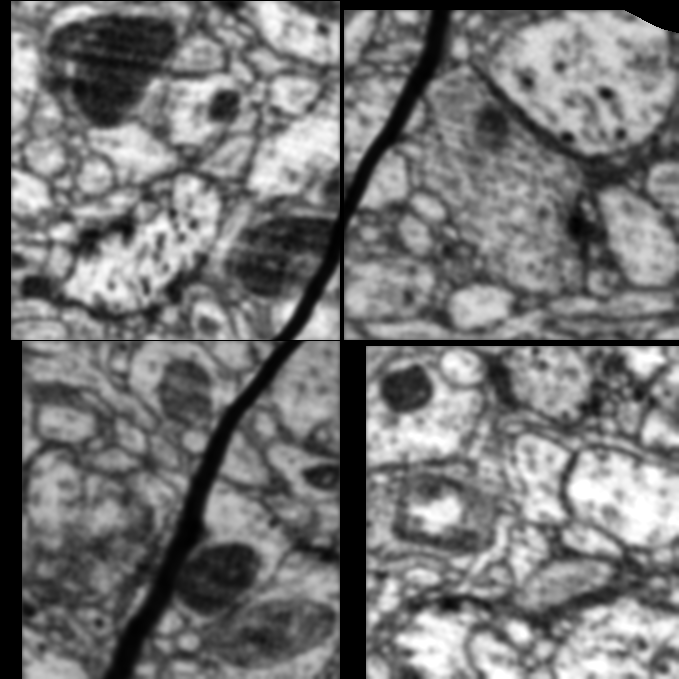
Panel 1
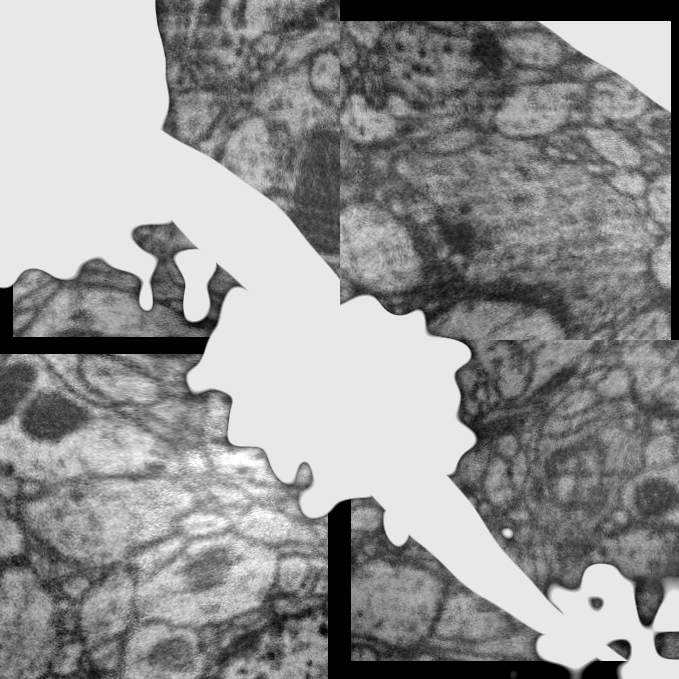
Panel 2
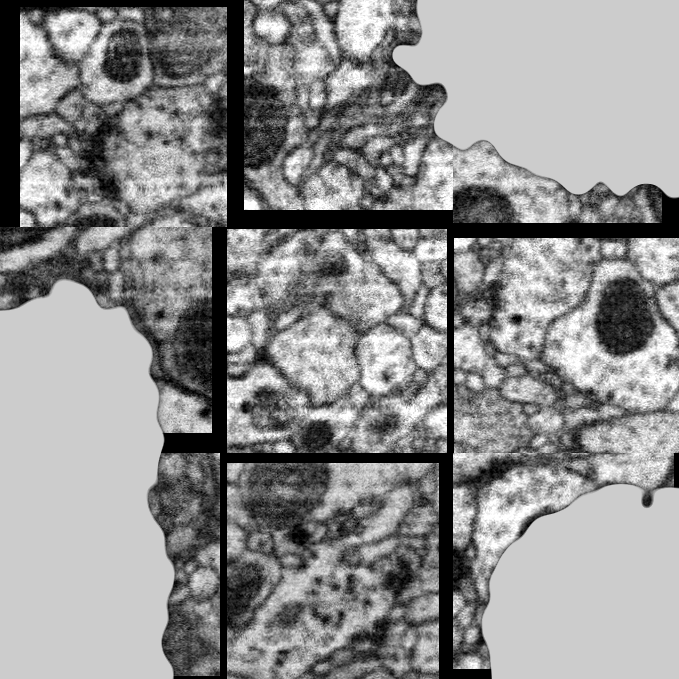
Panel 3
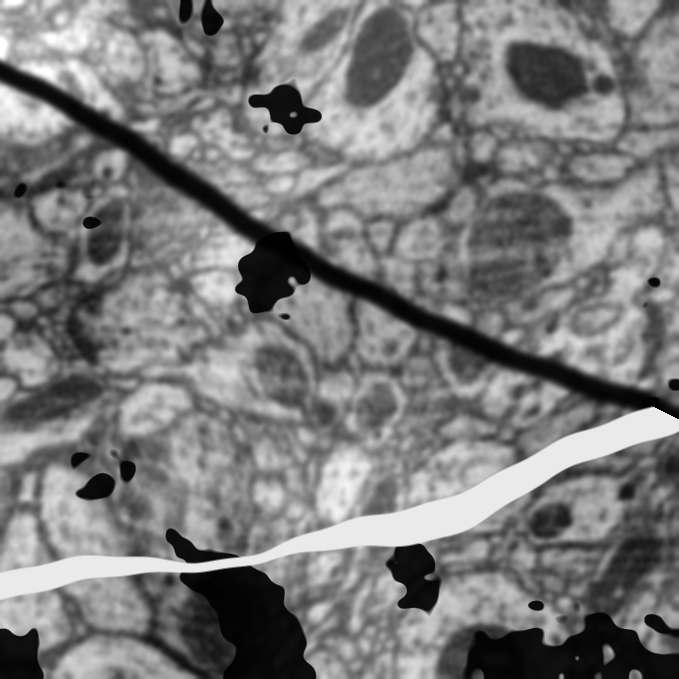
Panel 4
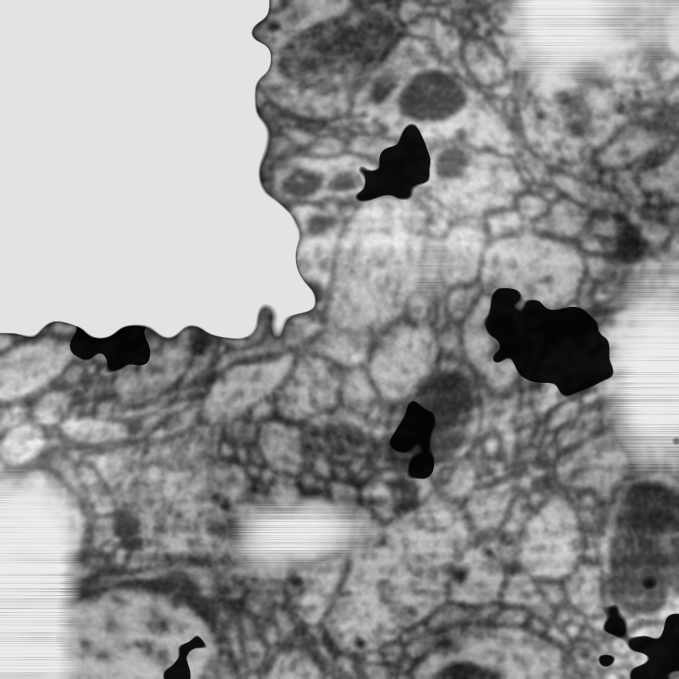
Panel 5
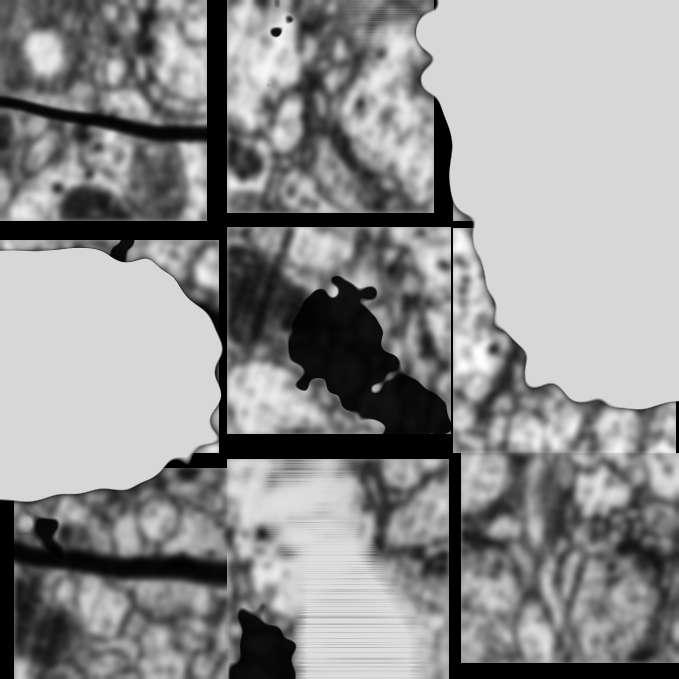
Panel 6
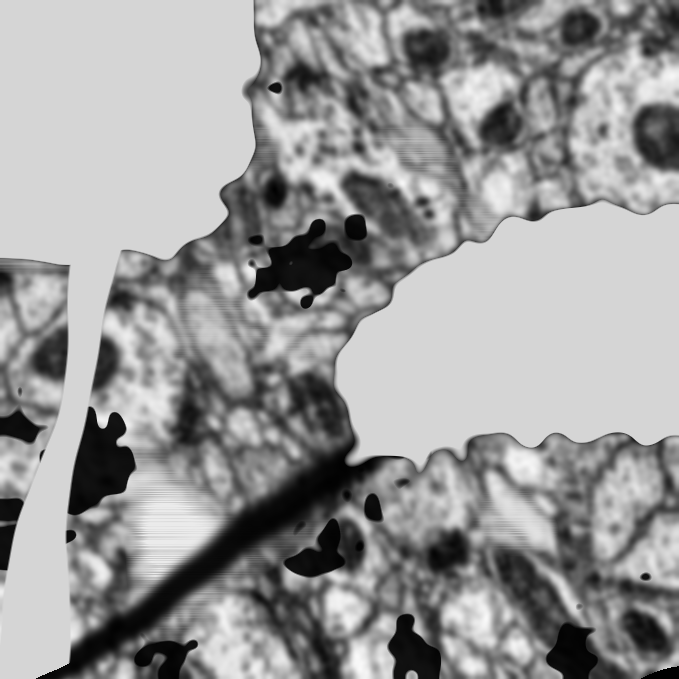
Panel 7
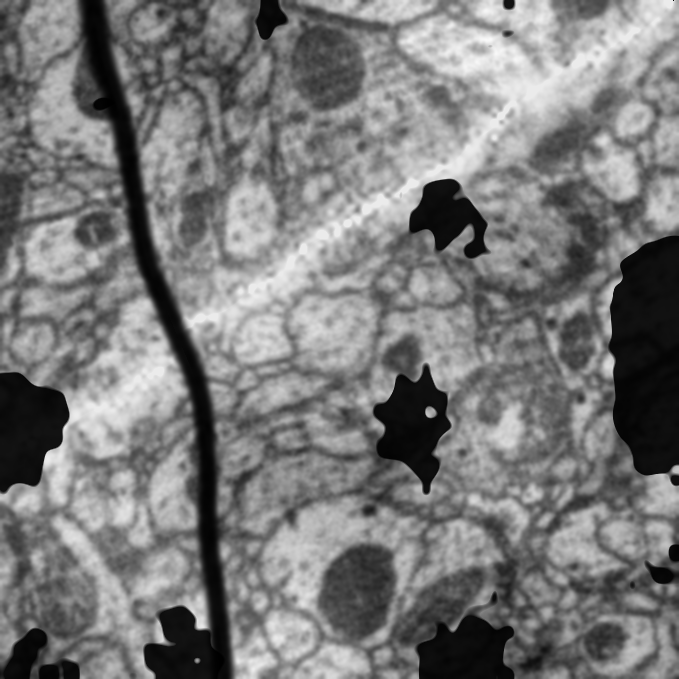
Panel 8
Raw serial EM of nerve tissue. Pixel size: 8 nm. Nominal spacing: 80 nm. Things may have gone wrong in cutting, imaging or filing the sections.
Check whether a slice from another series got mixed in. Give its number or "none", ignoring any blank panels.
none

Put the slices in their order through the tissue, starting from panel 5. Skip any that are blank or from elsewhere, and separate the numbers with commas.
5, 2, 1, 6, 8, 4, 3, 7

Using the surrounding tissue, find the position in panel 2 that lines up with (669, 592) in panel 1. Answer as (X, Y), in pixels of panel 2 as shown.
(357, 529)

